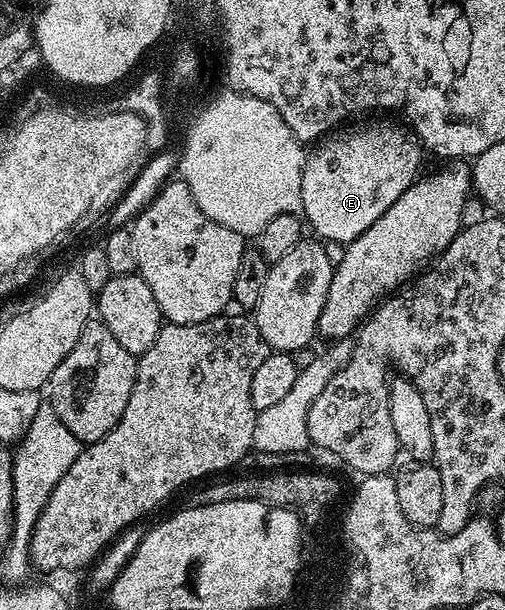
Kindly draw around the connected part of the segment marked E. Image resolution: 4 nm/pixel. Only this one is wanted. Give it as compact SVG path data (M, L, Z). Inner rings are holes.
M362 123L359 127L346 125L313 144L314 152L311 150L306 156L300 181L300 201L301 214L309 230L311 227L315 231L311 232L319 240L345 245L360 237L360 233L364 233L368 225L376 225L376 221L380 221L380 217L384 217L384 213L388 213L391 205L400 198L400 193L404 193L404 189L411 187L419 178L418 166L422 163L424 148L413 131L398 123Z

